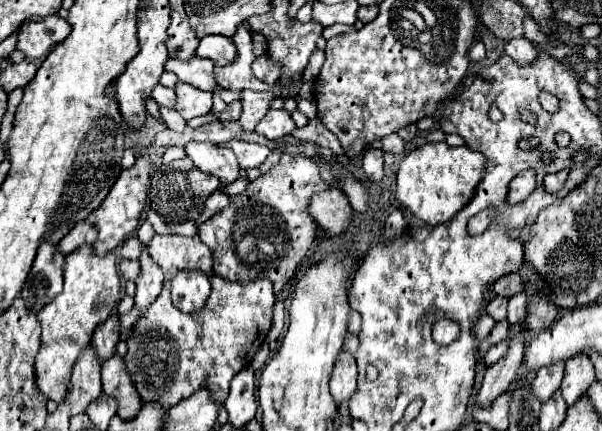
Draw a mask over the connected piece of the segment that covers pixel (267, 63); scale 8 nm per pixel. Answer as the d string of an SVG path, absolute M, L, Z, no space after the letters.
M269 55L257 57L257 59L253 61L251 69L253 69L253 75L255 75L259 81L267 83L267 85L277 83L277 79L281 77L281 73L279 73L279 71L281 71L281 65L277 65Z

